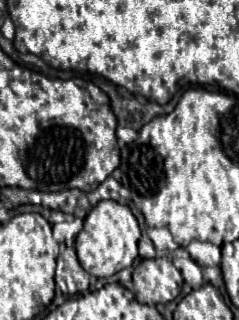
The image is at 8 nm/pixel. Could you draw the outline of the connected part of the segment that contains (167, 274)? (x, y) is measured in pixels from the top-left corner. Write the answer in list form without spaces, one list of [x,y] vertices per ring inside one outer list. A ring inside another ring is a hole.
[[[168,257],[142,259],[134,268],[134,294],[144,304],[166,304],[178,298],[184,278]]]

